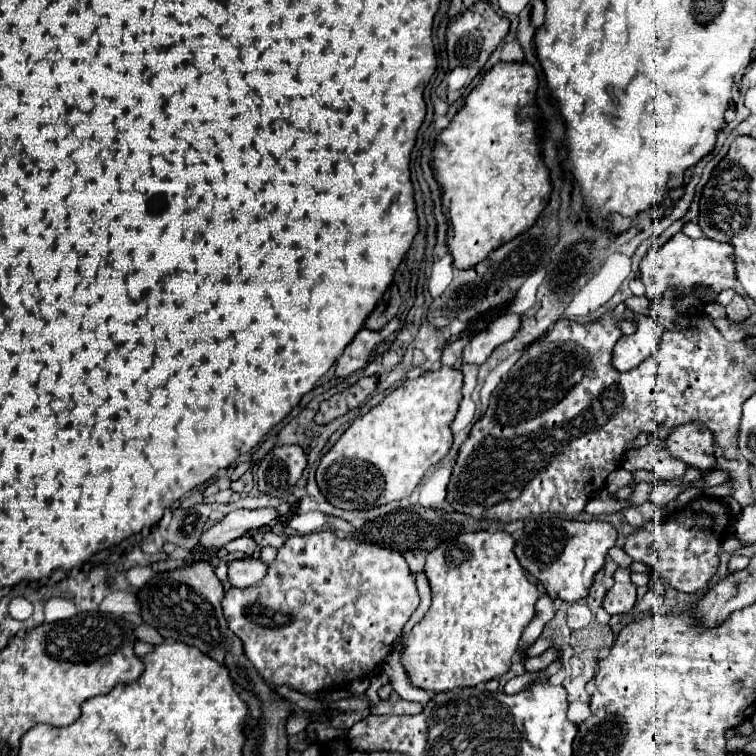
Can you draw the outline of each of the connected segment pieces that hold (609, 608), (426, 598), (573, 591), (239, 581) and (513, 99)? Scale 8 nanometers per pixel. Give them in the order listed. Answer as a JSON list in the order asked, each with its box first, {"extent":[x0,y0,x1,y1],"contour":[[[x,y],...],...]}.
[{"extent":[604,568,636,614],"contour":[[[618,568],[614,572],[614,586],[604,598],[604,608],[608,614],[626,614],[636,604],[636,586],[630,580],[628,568]]]},{"extent":[404,572,430,632],"contour":[[[418,572],[414,576],[416,576],[416,588],[418,588],[418,594],[420,594],[420,604],[418,604],[416,612],[412,614],[412,618],[408,620],[404,632],[408,632],[416,622],[420,622],[422,616],[426,614],[426,610],[430,608],[430,584],[428,584],[428,578],[426,578],[424,572]]]},{"extent":[514,516,616,602],"contour":[[[558,516],[526,520],[524,534],[516,540],[514,554],[520,566],[542,584],[550,598],[578,602],[588,596],[594,574],[604,566],[606,552],[616,544],[616,530],[608,522],[560,520]]]},{"extent":[228,558,268,588],"contour":[[[244,558],[230,562],[228,578],[232,586],[246,588],[254,582],[260,582],[266,576],[266,572],[268,572],[268,564],[264,564],[260,558]]]},{"extent":[430,62,550,270],"contour":[[[498,62],[484,74],[480,84],[468,94],[462,110],[452,118],[448,128],[436,136],[430,166],[442,186],[442,206],[446,204],[446,242],[454,266],[468,270],[482,262],[492,250],[526,232],[550,198],[550,172],[538,152],[536,134],[536,70],[526,62]]]}]

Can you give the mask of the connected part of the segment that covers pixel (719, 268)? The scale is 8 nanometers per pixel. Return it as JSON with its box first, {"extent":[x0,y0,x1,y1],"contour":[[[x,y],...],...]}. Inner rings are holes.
{"extent":[640,232,736,302],"contour":[[[678,232],[662,248],[650,250],[640,264],[642,282],[646,286],[646,296],[656,302],[662,300],[664,290],[672,288],[680,294],[694,294],[698,286],[706,288],[706,302],[714,302],[722,290],[736,288],[736,270],[734,270],[734,252],[730,244],[720,244],[710,238],[692,240],[686,234]]]}

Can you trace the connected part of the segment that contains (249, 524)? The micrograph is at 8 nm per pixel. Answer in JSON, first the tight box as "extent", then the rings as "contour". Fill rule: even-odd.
{"extent":[200,508,278,548],"contour":[[[262,508],[262,510],[234,510],[228,516],[224,516],[218,524],[214,524],[210,530],[202,534],[200,544],[210,548],[222,548],[226,542],[240,538],[248,534],[250,530],[258,530],[262,526],[274,524],[278,518],[274,508]]]}

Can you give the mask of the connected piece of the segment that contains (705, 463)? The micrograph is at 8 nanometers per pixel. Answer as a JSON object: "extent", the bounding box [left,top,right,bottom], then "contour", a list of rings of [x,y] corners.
{"extent":[666,424,716,470],"contour":[[[682,424],[680,428],[672,428],[666,450],[692,468],[712,470],[716,466],[714,438],[704,424]]]}

